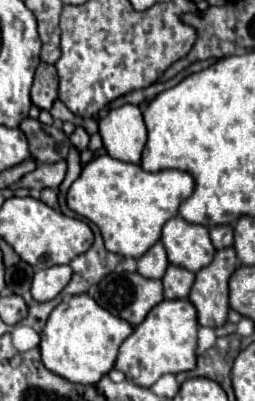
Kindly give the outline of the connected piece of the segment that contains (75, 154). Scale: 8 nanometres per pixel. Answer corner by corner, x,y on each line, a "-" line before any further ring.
71,147
71,153
69,153
69,157
67,157
67,165
69,165
69,171
67,171
63,183
59,185
59,193
63,193
63,195
69,191
71,183
73,183
73,181
79,177
79,173
81,173
81,159
79,159
79,151
77,151
75,147

